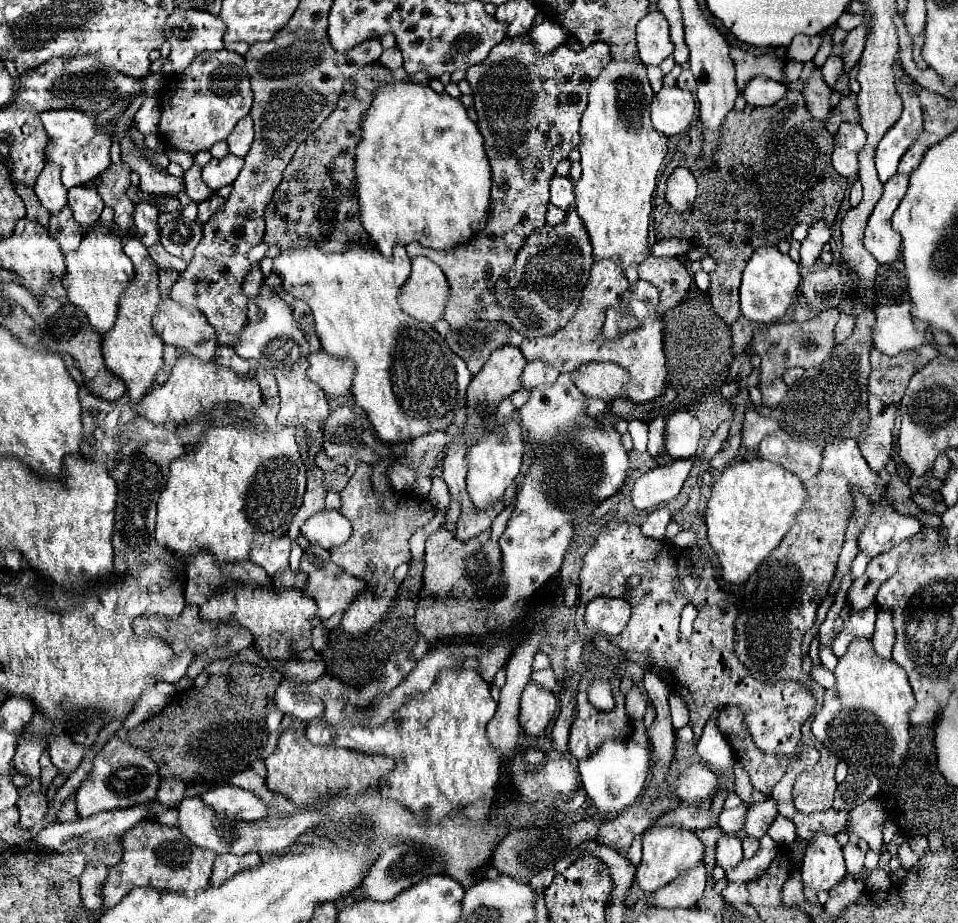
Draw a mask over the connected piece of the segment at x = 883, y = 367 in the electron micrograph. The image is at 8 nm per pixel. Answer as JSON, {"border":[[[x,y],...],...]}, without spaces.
{"border":[[[871,349],[871,375],[869,393],[883,399],[883,403],[899,403],[911,375],[915,373],[915,353],[899,353],[887,357],[885,353]]]}

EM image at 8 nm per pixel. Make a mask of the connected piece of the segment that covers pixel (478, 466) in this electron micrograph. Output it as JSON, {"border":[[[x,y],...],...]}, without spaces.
{"border":[[[509,421],[497,431],[493,431],[489,437],[477,441],[467,451],[467,491],[471,495],[471,501],[477,509],[489,507],[495,501],[499,501],[505,493],[505,489],[517,479],[521,469],[521,457],[525,451],[521,427],[517,421]]]}

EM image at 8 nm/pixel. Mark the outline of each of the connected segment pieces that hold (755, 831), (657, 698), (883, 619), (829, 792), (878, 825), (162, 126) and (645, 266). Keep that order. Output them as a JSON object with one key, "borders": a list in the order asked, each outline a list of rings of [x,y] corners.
{"borders":[[[[767,799],[763,803],[751,803],[747,815],[745,815],[745,825],[743,829],[747,831],[749,837],[755,837],[755,839],[761,839],[769,825],[773,823],[777,815],[777,803],[773,799]]],[[[643,677],[643,687],[647,691],[647,695],[651,697],[655,709],[669,709],[667,707],[667,695],[669,695],[669,687],[663,683],[663,679],[659,677]]],[[[879,609],[877,611],[877,623],[875,623],[875,633],[871,637],[871,643],[875,647],[875,653],[883,659],[891,659],[891,649],[895,641],[895,631],[893,631],[893,619],[891,611]]],[[[815,739],[815,747],[821,753],[821,761],[815,765],[813,770],[797,777],[792,791],[794,805],[801,813],[827,811],[835,795],[833,771],[839,759],[833,753],[829,753],[817,739]]],[[[869,799],[867,803],[855,807],[849,813],[847,827],[859,839],[867,841],[871,851],[881,853],[881,847],[883,847],[881,829],[883,829],[883,821],[885,819],[887,819],[887,815],[885,815],[885,809],[881,807],[881,803],[877,799]]],[[[225,49],[201,53],[183,75],[167,85],[159,101],[159,133],[169,145],[191,155],[211,149],[217,141],[227,139],[235,123],[251,111],[253,93],[249,85],[249,73],[245,69],[245,59],[239,53]]],[[[649,255],[639,265],[639,279],[645,279],[649,283],[655,283],[659,289],[659,315],[663,315],[667,309],[679,305],[679,301],[685,297],[691,275],[687,267],[679,259],[669,257],[653,257]]]]}

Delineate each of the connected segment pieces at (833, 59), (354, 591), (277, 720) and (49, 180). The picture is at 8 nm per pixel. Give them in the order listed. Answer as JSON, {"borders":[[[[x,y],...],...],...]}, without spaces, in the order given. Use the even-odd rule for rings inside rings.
{"borders":[[[[829,55],[829,59],[827,59],[825,65],[821,67],[821,73],[823,73],[825,83],[827,83],[831,89],[835,89],[837,79],[843,75],[843,59],[837,57],[837,55]]],[[[309,545],[305,551],[303,551],[303,557],[301,557],[301,571],[307,573],[307,587],[303,589],[307,595],[311,595],[319,607],[317,611],[317,617],[319,619],[329,619],[333,613],[343,613],[347,611],[347,607],[351,605],[351,601],[363,593],[365,589],[365,583],[363,579],[359,577],[353,577],[349,575],[345,569],[337,567],[331,559],[329,559],[329,551],[323,549],[323,547],[315,547],[315,545]]],[[[274,703],[269,705],[268,710],[269,712],[266,718],[268,732],[275,734],[279,731],[283,714],[275,707]]],[[[47,165],[35,185],[37,197],[41,199],[41,205],[49,211],[61,211],[67,205],[67,189],[61,183],[61,175],[59,175],[59,167],[55,165]]]]}

